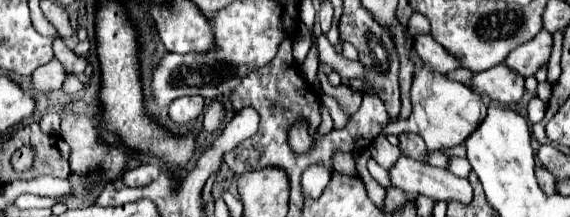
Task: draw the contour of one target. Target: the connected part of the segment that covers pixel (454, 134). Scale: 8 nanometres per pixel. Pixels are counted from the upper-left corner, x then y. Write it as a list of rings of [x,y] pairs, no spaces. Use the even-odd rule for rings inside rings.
[[[418,69],[418,73],[414,75],[410,93],[412,93],[412,115],[408,117],[408,121],[388,123],[384,127],[384,133],[380,133],[380,135],[384,135],[384,137],[400,135],[404,131],[418,133],[426,141],[428,151],[442,151],[442,149],[452,149],[456,145],[462,145],[476,131],[476,125],[480,125],[480,121],[484,121],[486,107],[480,101],[480,97],[464,83],[450,81],[442,73]]]

